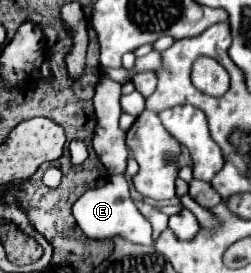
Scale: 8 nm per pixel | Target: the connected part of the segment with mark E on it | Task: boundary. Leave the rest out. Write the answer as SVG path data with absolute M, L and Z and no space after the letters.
M111 175L111 179L103 187L85 191L73 205L73 215L77 219L77 225L83 229L83 233L91 239L111 239L119 235L133 243L151 245L151 225L131 201L129 183L125 175Z

